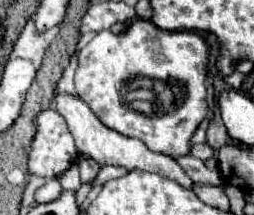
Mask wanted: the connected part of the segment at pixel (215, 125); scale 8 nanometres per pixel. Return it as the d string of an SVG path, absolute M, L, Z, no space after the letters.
M215 107L213 119L210 122L210 126L208 126L208 144L214 150L218 150L218 148L226 146L228 142L230 142L230 136L226 132L224 122L222 122L220 109L219 107Z

